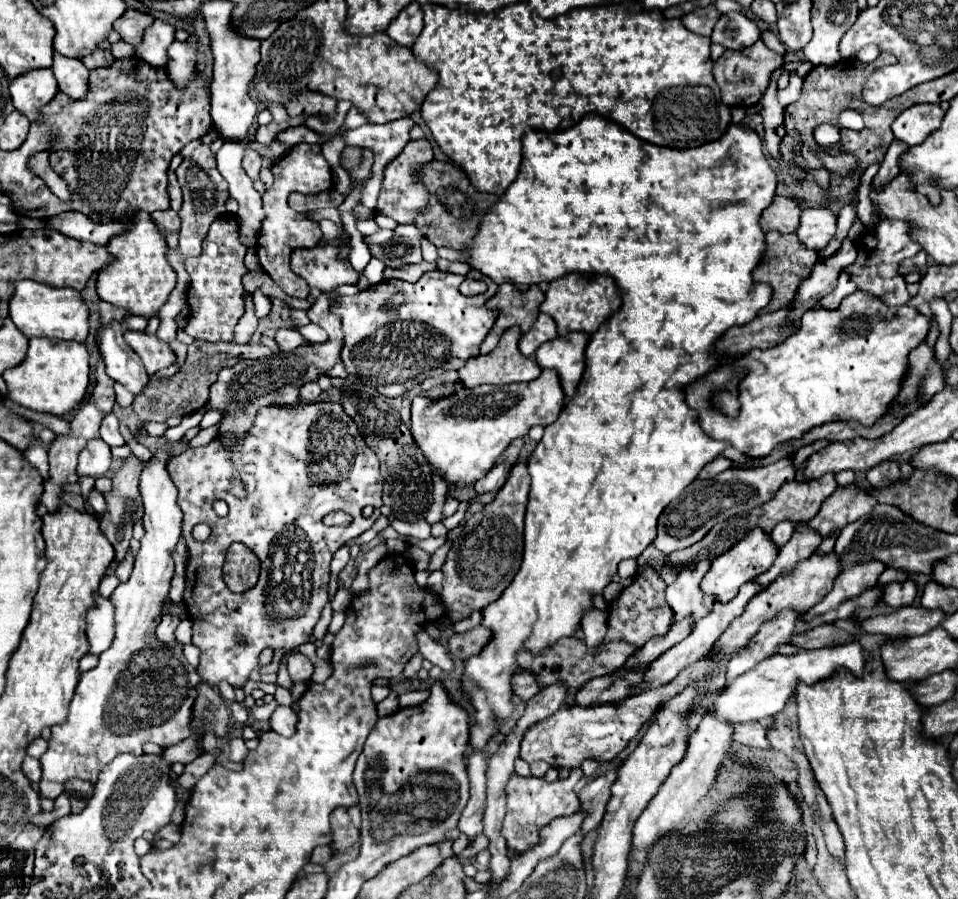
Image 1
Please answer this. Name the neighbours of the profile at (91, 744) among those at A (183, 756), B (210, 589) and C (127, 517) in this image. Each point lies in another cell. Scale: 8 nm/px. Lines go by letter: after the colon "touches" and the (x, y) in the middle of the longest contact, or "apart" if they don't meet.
A: touches (178, 742)
B: touches (177, 494)
C: touches (140, 493)

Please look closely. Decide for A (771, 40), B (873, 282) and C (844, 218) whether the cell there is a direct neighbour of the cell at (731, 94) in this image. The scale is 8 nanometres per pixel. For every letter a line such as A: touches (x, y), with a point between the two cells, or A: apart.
A: touches (771, 49)
B: apart
C: apart

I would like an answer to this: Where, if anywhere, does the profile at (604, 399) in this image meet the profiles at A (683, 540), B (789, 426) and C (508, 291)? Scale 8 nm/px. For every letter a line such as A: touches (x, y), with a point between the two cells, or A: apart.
A: touches (667, 506)
B: touches (696, 409)
C: touches (517, 287)

